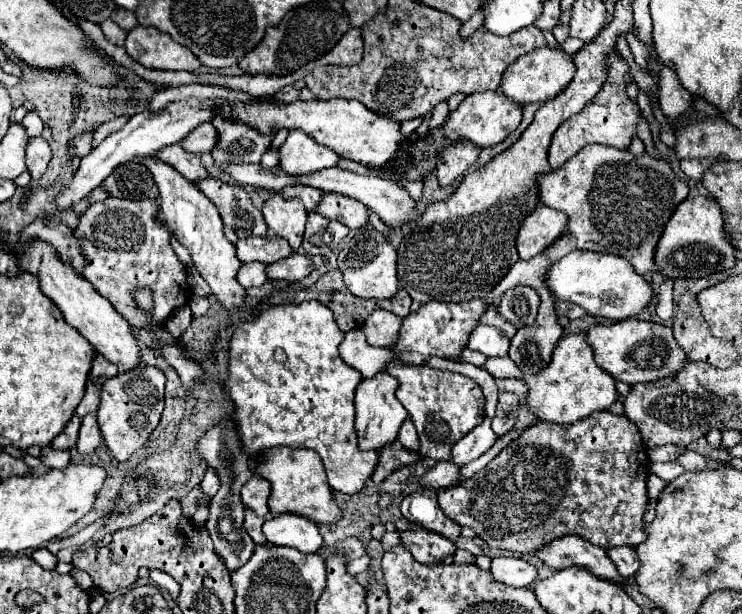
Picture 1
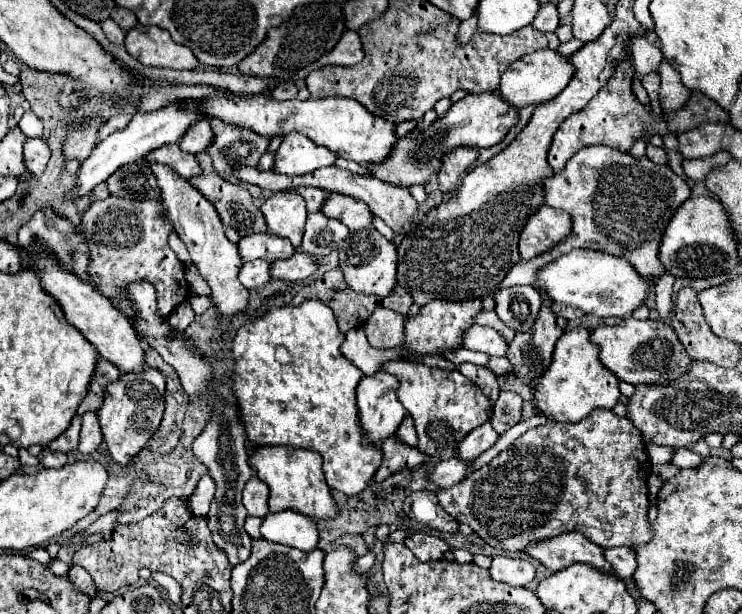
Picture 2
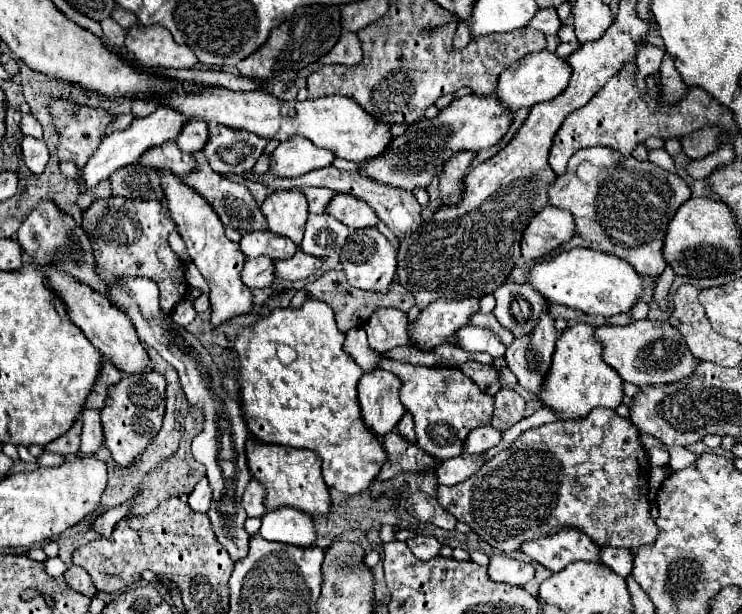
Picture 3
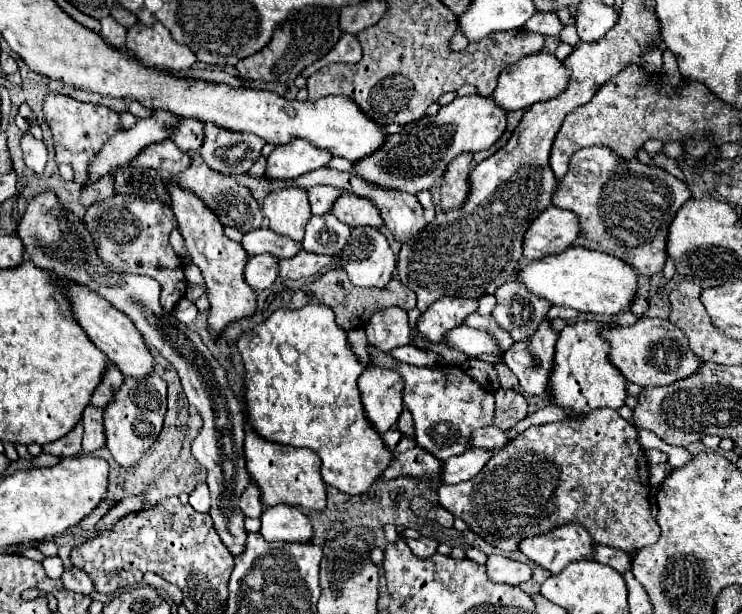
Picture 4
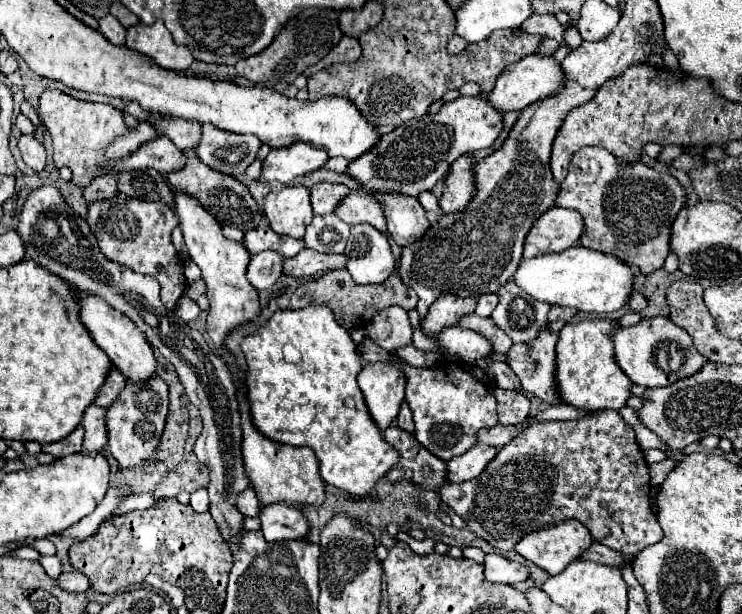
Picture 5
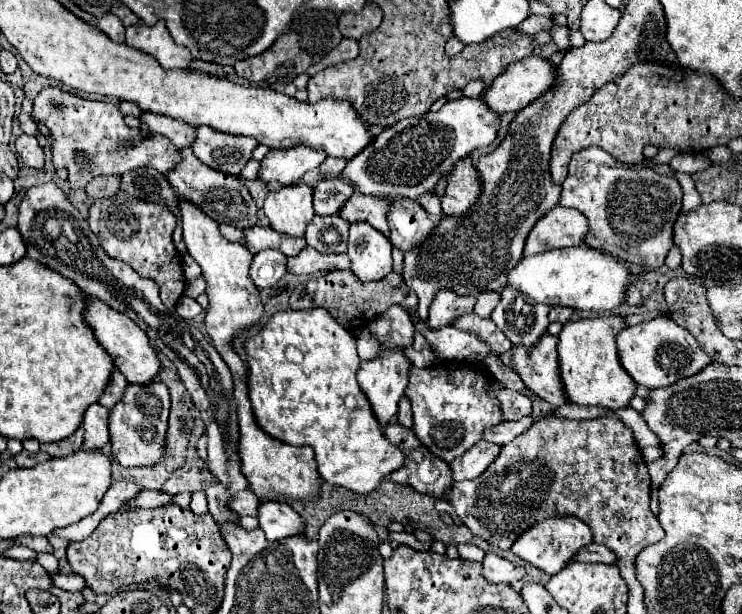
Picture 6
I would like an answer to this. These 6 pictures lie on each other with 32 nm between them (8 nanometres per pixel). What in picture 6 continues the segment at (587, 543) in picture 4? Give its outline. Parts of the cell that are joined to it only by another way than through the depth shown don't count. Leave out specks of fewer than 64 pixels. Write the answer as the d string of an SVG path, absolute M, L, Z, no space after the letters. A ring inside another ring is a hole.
M560 516L560 518L542 520L528 532L520 534L520 540L516 540L512 544L512 552L516 556L520 556L522 560L530 562L532 566L536 566L548 574L556 574L572 560L572 556L576 556L576 552L580 548L588 546L590 542L592 542L592 532L582 520L578 520L574 516Z

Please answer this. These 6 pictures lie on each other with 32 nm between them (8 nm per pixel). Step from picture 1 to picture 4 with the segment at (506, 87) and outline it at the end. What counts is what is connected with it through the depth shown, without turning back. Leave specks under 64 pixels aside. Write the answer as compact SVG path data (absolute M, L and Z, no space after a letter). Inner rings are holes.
M548 52L530 54L500 74L492 100L508 112L530 108L536 102L544 102L544 100L550 100L550 98L556 98L558 94L562 94L564 88L568 86L568 78L570 78L570 72L564 68L564 64L554 54L548 54Z

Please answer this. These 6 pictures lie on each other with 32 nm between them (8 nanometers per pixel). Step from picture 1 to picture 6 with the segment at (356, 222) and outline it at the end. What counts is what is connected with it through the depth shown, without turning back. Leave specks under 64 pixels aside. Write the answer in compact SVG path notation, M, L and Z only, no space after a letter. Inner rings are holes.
M354 192L344 206L340 208L340 216L346 222L368 222L376 230L380 230L384 236L388 236L388 222L386 222L386 212L388 212L388 200L378 198L378 196L366 196L362 192Z

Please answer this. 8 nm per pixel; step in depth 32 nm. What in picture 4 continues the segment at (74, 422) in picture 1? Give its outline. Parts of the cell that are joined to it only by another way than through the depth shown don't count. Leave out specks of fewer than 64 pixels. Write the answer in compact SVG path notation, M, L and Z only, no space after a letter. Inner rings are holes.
M78 422L66 436L58 438L56 442L50 442L50 444L42 446L42 450L48 452L48 454L62 456L62 458L66 458L66 456L78 456L80 450L82 450L80 442L82 442L82 422Z

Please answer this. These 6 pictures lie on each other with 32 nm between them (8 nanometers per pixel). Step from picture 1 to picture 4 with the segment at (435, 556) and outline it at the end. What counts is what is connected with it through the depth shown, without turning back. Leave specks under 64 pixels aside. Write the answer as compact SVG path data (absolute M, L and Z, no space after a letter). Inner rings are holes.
M434 538L406 540L406 544L410 546L410 550L412 550L418 558L430 558L430 556L436 554L436 548L438 548L438 540L434 540Z

